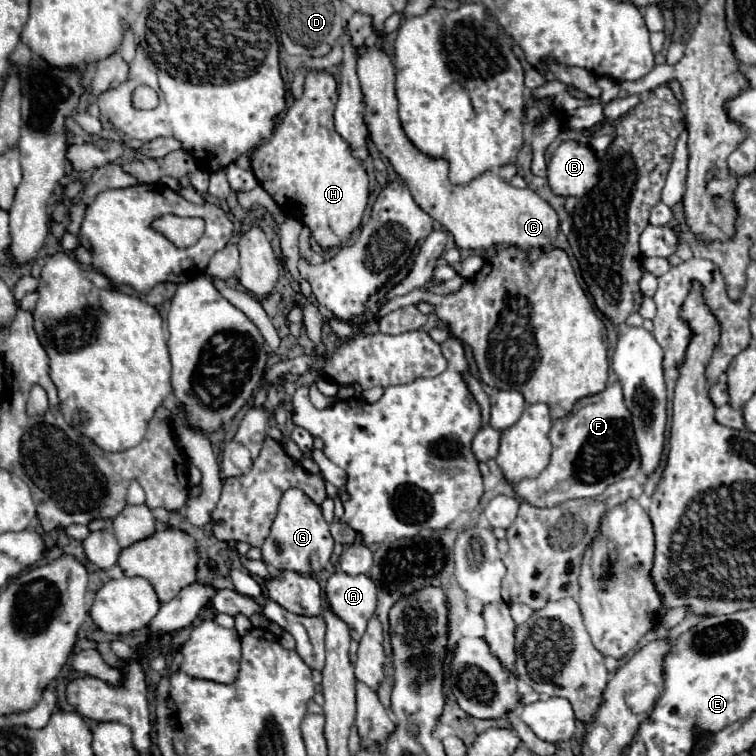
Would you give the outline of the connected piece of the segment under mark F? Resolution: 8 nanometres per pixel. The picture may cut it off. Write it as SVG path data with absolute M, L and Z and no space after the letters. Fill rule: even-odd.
M619 382L609 384L599 394L577 400L569 416L553 422L549 438L553 444L549 466L537 478L519 482L513 488L517 496L533 506L551 508L571 498L599 496L609 484L621 478L633 478L639 470L631 414L623 402Z

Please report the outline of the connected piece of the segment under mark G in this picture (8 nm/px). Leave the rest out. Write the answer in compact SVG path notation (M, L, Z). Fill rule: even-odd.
M289 488L279 504L271 532L261 546L263 560L275 570L295 570L299 574L317 574L325 568L333 552L330 525L321 516L321 508L299 488Z

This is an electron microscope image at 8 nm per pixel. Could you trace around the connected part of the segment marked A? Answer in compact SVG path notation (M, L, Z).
M335 572L325 586L329 610L349 626L351 638L357 642L365 634L367 622L375 612L375 592L377 588L365 574L349 576L345 572Z

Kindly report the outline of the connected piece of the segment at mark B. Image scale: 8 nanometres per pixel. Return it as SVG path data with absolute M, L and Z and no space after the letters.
M575 140L563 142L555 154L551 156L549 164L547 164L547 178L549 178L549 186L555 194L559 196L585 196L589 190L593 190L601 178L601 166L599 160L595 156L595 152L589 146L581 146Z

